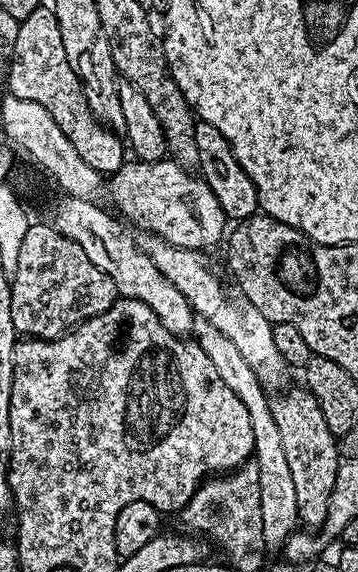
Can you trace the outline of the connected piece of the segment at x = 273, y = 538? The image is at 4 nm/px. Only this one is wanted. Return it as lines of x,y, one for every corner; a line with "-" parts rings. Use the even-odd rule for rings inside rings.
197,317
193,323
192,336
207,355
207,359
211,359
215,371
219,371
219,379
223,379
223,383
227,383
227,387
231,387
231,391
239,395
243,407
247,407
247,415
251,415
251,457
259,471
259,512
263,515
263,539
270,550
280,550
298,528
299,518
295,483
291,479
291,466
287,464
287,455
283,452
283,439
279,435
279,427
275,424
270,394
265,386
259,383
255,371
251,371
247,359
239,355
239,347
235,347
235,343
224,337
210,321

